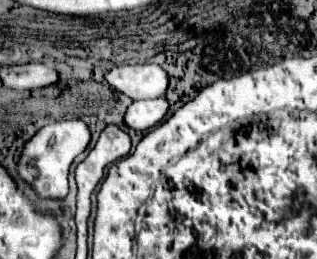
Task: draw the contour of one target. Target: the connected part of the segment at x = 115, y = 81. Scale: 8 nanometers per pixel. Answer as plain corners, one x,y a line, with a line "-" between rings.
159,64
115,66
107,72
109,86
133,100
159,98
169,88
169,74

